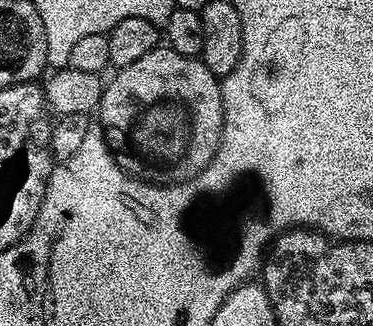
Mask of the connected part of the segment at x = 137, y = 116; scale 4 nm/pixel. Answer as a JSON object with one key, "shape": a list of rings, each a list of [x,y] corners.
{"shape":[[[158,46],[154,50],[150,50],[150,54],[142,54],[142,58],[138,58],[138,62],[130,62],[130,66],[119,69],[115,75],[116,77],[112,81],[107,81],[104,84],[104,93],[100,95],[98,109],[100,121],[98,121],[98,124],[103,131],[105,142],[108,143],[108,149],[116,157],[117,166],[128,175],[149,184],[167,186],[169,184],[183,184],[186,180],[194,179],[212,160],[224,135],[224,103],[220,97],[220,80],[218,77],[211,72],[203,60],[186,54],[178,54],[173,48],[167,46]]]}

